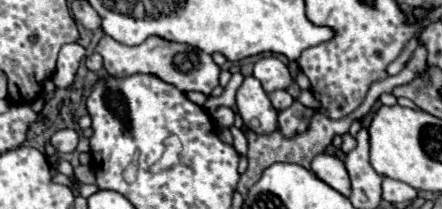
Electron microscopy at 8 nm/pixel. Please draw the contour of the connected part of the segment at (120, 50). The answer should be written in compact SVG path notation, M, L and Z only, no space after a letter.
M104 36L98 42L96 52L104 58L104 68L114 78L126 78L134 74L152 74L176 86L180 92L202 92L206 96L212 94L212 90L218 86L220 66L212 60L210 54L200 52L198 48L192 48L188 44L176 44L176 42L162 40L158 36L150 36L140 46L126 46L112 40L110 36Z

